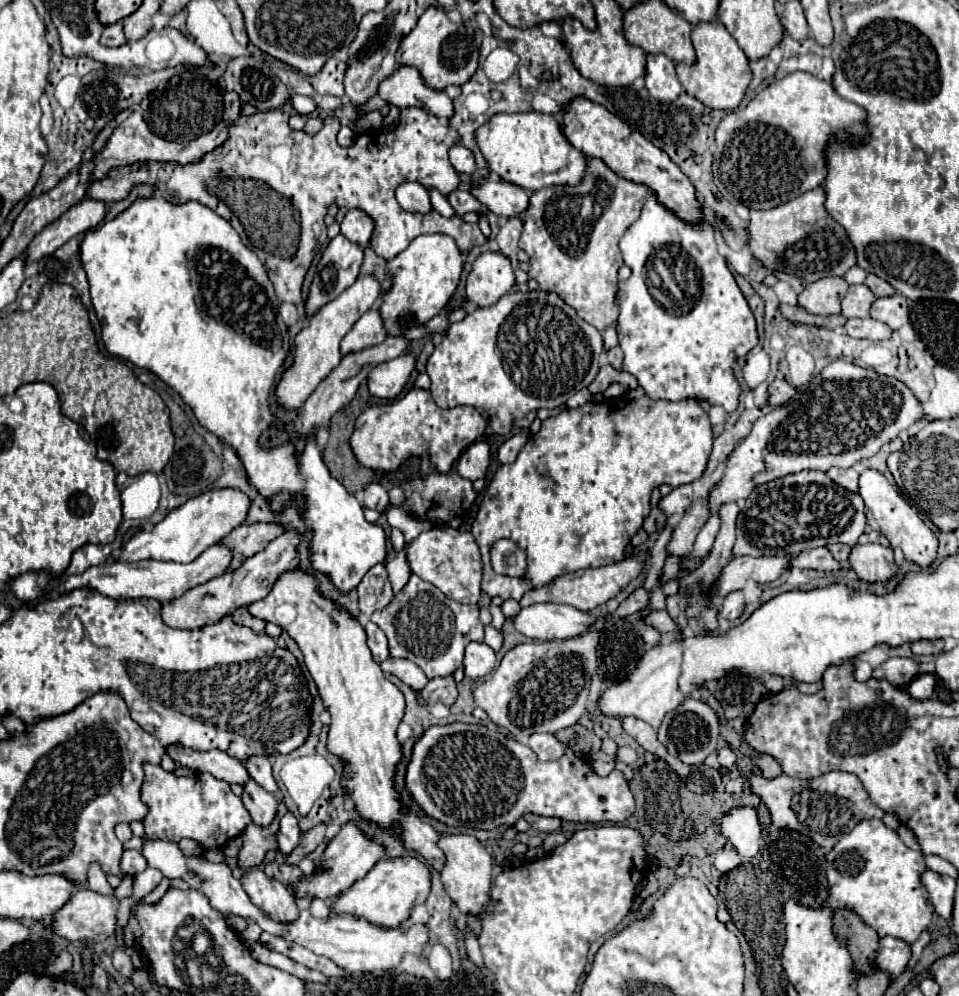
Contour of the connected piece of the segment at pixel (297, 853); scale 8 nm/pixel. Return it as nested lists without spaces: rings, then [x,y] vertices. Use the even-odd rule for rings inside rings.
[[[319,824],[313,830],[307,831],[303,834],[297,848],[286,857],[285,862],[287,864],[297,864],[301,858],[305,858],[309,852],[313,852],[323,842],[323,836],[325,836],[325,826],[323,824]]]

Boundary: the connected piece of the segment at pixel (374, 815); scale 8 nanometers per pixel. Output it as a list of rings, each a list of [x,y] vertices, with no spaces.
[[[299,570],[281,574],[269,596],[253,602],[247,610],[255,618],[279,624],[303,652],[305,666],[319,690],[323,706],[331,714],[327,750],[345,762],[341,786],[353,800],[359,816],[379,828],[393,830],[405,850],[417,852],[441,872],[445,854],[437,846],[439,834],[415,810],[403,806],[395,788],[397,764],[403,758],[397,726],[405,712],[405,698],[395,684],[383,678],[379,664],[371,658],[363,626],[347,612],[335,610],[331,600],[319,596],[317,580]]]

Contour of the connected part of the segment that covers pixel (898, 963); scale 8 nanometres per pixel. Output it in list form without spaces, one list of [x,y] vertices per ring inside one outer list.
[[[885,936],[879,940],[879,954],[877,954],[877,966],[881,970],[887,970],[893,978],[899,976],[909,960],[911,952],[909,952],[909,944],[905,944],[903,940]]]

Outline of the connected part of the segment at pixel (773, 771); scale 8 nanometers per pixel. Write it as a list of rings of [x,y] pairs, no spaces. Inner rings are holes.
[[[763,754],[763,766],[761,766],[761,774],[765,778],[775,778],[781,774],[781,766],[775,762],[775,758],[771,758],[769,754]]]

